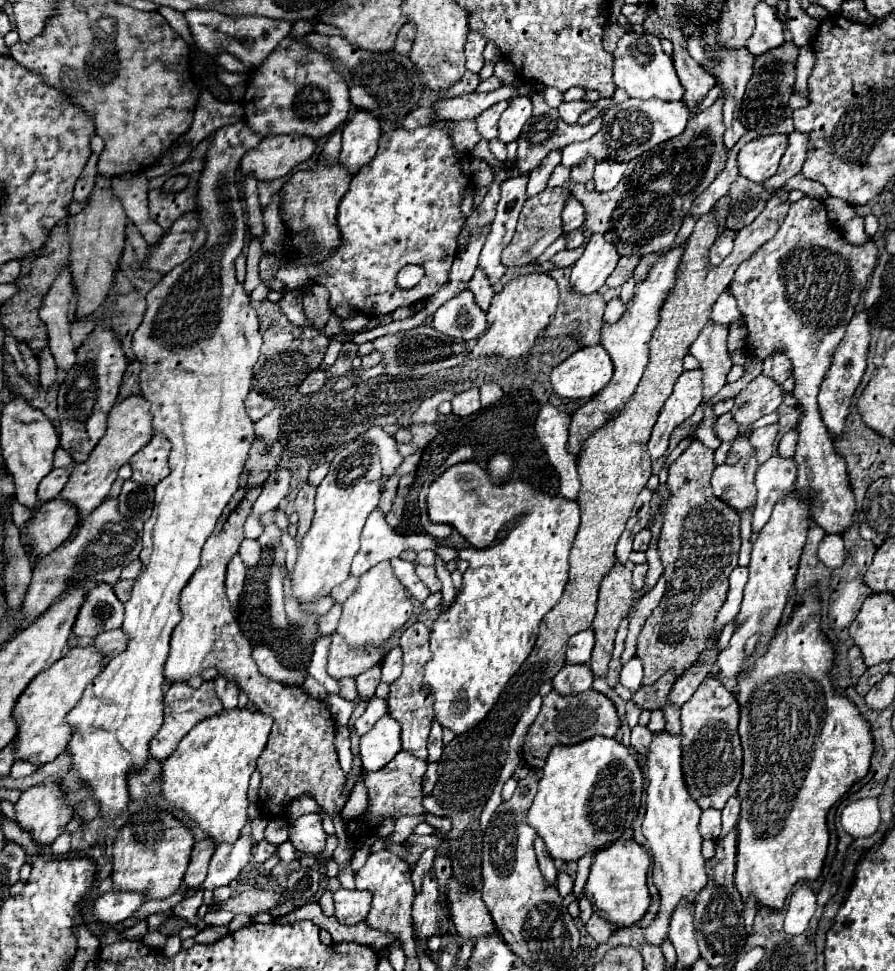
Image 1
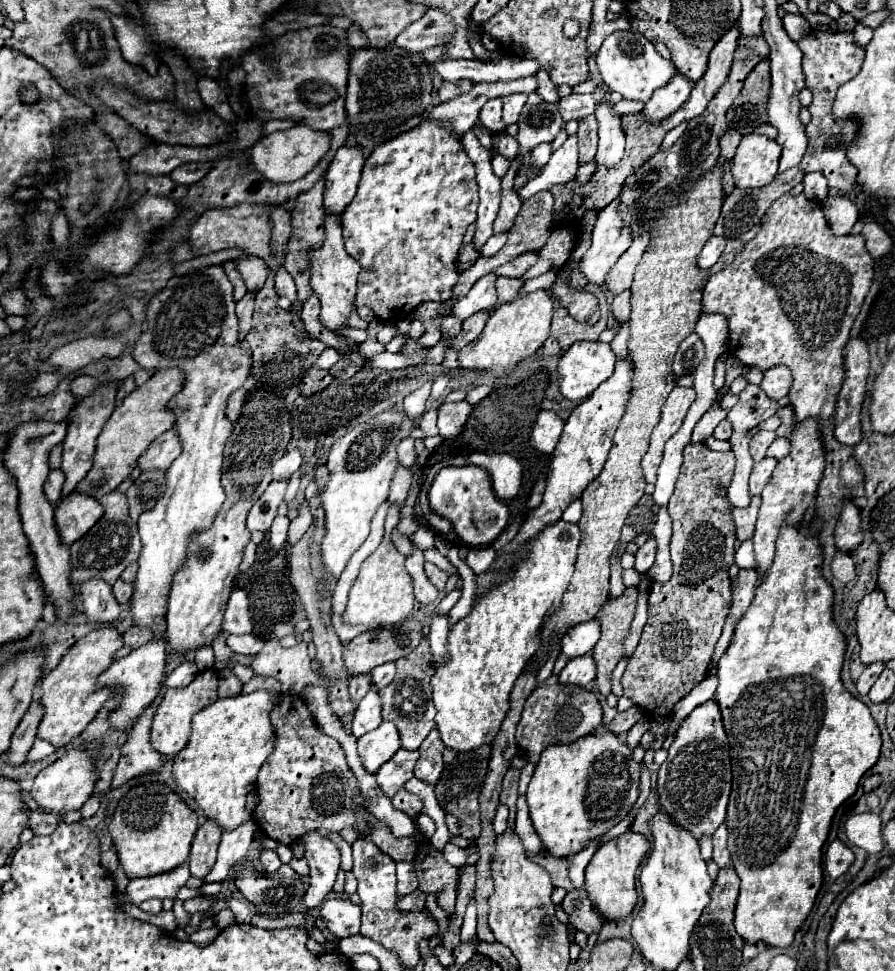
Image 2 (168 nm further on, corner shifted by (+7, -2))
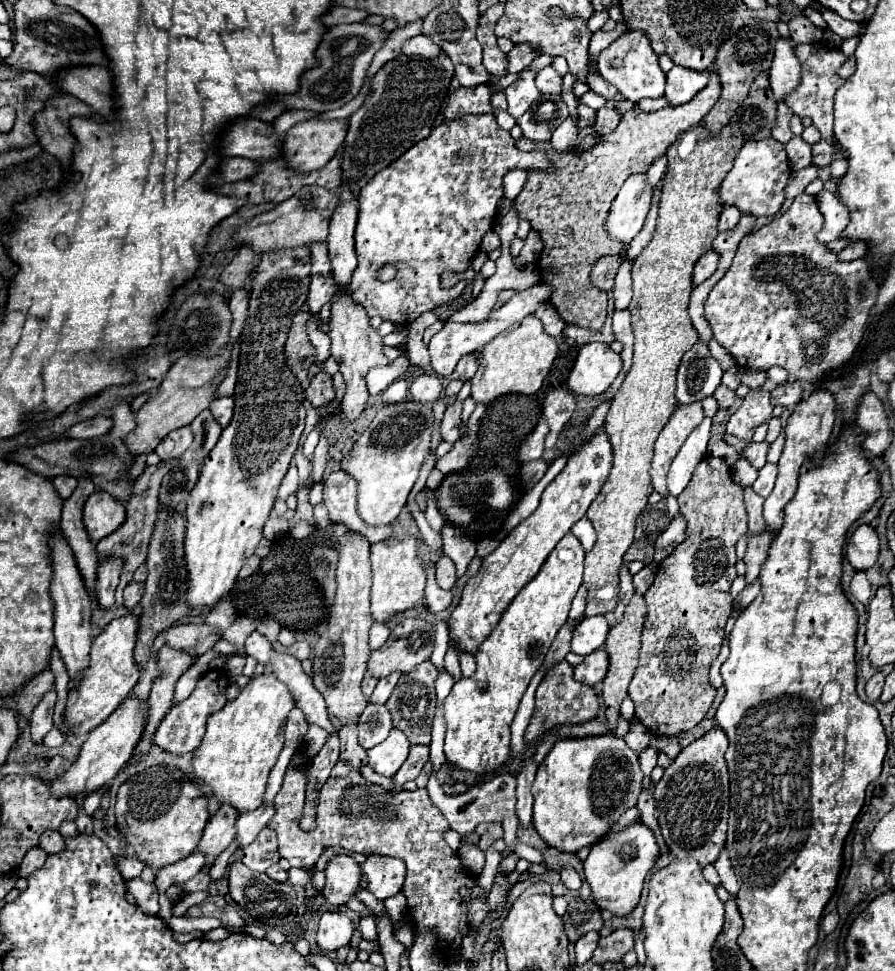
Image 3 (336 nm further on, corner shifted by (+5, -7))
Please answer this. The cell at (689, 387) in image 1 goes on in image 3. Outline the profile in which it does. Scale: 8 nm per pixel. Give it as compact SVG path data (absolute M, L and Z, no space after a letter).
M698 401L688 403L688 405L678 405L676 411L670 415L666 427L660 431L660 435L656 439L656 449L654 449L650 476L653 488L660 495L664 495L664 499L668 499L668 495L666 495L668 467L670 467L674 455L678 453L678 449L682 447L686 435L702 419L704 419L704 413L702 413L702 405Z

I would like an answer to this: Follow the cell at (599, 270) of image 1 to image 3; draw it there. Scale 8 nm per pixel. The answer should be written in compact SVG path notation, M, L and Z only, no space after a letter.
M636 175L630 177L618 195L612 201L612 207L608 211L604 229L612 241L622 243L622 253L620 259L626 257L626 251L632 243L632 239L640 233L644 227L644 219L650 209L650 199L652 199L652 189L646 189L644 185L646 175Z

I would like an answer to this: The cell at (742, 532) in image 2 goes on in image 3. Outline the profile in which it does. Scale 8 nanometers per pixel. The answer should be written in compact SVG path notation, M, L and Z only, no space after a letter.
M762 531L762 533L750 533L748 535L748 549L746 549L746 555L744 555L744 563L746 563L746 583L752 583L762 565L766 563L768 559L768 549L772 545L772 539L774 535L770 531Z

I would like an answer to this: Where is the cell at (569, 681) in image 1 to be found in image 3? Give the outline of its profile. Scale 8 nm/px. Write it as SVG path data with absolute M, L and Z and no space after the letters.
M598 649L584 657L584 661L574 669L574 679L586 685L596 685L604 681L608 671L608 655L604 649Z

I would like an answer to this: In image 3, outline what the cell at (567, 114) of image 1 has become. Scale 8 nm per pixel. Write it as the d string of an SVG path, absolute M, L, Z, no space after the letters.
M588 91L588 93L584 93L582 97L580 97L580 103L584 103L584 105L588 105L588 107L592 107L592 109L600 109L606 101L600 97L600 95L596 95L594 91Z

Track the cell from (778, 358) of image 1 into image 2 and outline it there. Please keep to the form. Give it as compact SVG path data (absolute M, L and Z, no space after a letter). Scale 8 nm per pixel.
M774 366L764 372L764 380L760 388L766 392L768 398L780 400L782 396L788 396L788 390L792 386L792 374L784 366Z

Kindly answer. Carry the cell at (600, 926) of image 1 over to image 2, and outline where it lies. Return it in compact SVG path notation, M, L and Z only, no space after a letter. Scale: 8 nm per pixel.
M584 888L580 890L570 890L562 902L564 912L568 914L572 926L576 930L582 930L586 934L594 934L602 928L604 920L602 916L596 912L596 908L592 906L588 894Z

